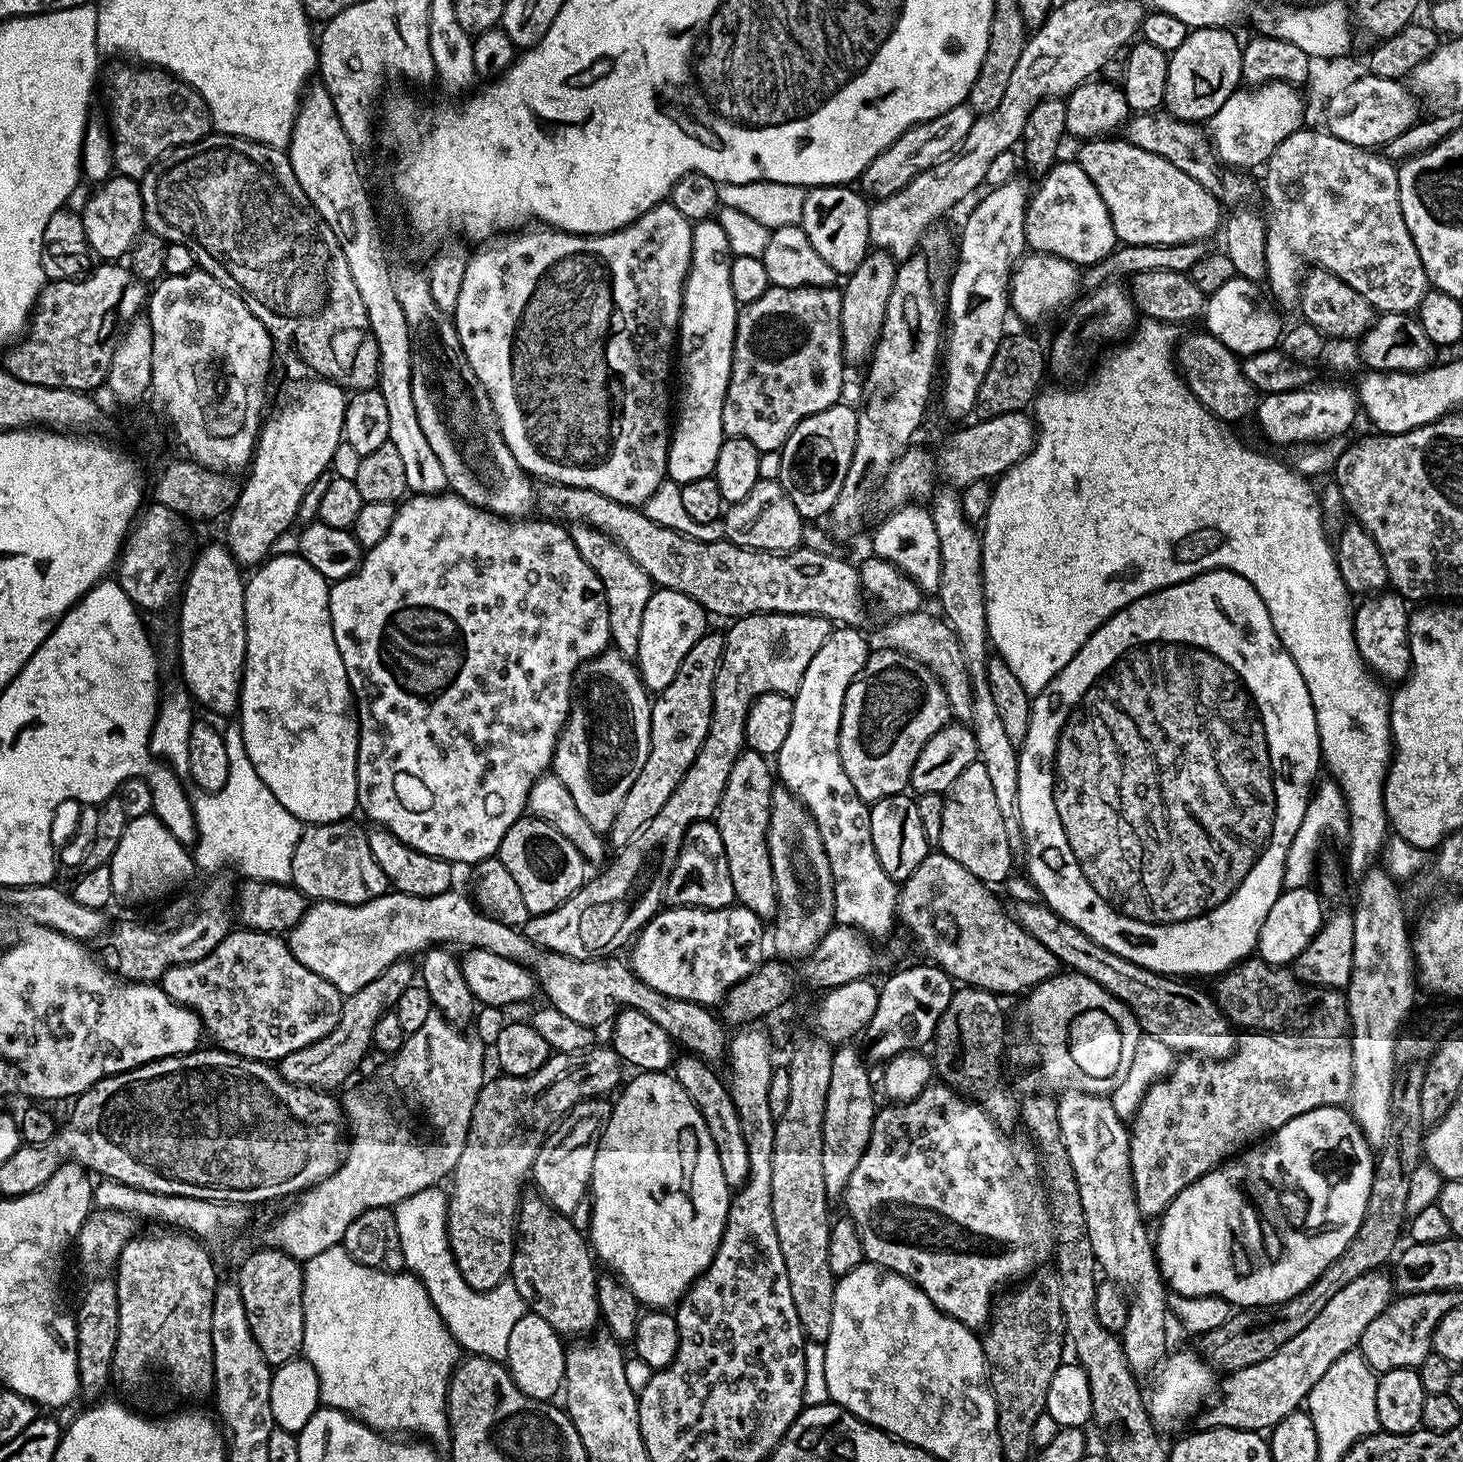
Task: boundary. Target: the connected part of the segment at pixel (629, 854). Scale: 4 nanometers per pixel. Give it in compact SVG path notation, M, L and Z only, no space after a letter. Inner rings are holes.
M754 612L751 616L739 617L733 624L736 625L732 629L727 629L724 657L720 660L720 668L716 672L716 681L712 691L712 717L708 733L690 770L682 778L674 794L670 794L666 806L662 806L662 810L658 810L656 817L617 851L620 853L617 854L616 861L597 880L589 879L569 900L549 907L544 910L548 912L542 913L541 916L532 914L529 917L522 931L526 939L536 944L536 947L576 960L611 957L619 953L619 948L636 931L637 935L648 921L661 911L665 903L664 888L668 885L670 874L680 856L686 830L699 820L712 820L715 817L716 809L720 806L720 796L724 793L726 786L726 778L730 778L732 763L736 761L736 757L741 752L745 751L744 727L750 706L759 696L767 692L795 694L806 674L806 666L810 666L814 654L818 654L818 650L834 630L828 617L815 614Z

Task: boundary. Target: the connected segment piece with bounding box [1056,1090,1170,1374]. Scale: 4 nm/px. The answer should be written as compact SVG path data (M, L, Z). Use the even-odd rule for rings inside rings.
M1083 1090L1068 1091L1059 1093L1056 1113L1058 1126L1062 1130L1062 1142L1066 1146L1066 1154L1070 1154L1070 1166L1074 1166L1074 1178L1082 1198L1086 1238L1096 1256L1099 1271L1104 1271L1109 1281L1130 1293L1128 1317L1122 1333L1126 1362L1137 1374L1151 1373L1160 1367L1160 1361L1170 1351L1169 1293L1160 1276L1150 1228L1148 1232L1132 1185L1128 1150L1130 1132L1125 1121L1115 1113L1107 1095Z

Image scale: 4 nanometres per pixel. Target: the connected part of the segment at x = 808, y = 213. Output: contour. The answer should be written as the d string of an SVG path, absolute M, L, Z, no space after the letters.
M825 184L819 188L808 188L806 206L802 206L802 222L810 246L826 261L826 266L835 270L837 277L847 278L870 251L868 235L869 201L855 187L842 184Z

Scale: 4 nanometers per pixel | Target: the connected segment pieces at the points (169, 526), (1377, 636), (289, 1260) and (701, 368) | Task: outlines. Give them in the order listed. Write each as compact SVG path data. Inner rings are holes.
M149 504L137 515L114 568L115 583L128 595L129 602L145 613L156 612L181 595L194 556L185 517L161 504Z
M1388 590L1385 596L1379 596L1365 599L1368 601L1361 608L1359 605L1355 609L1352 629L1356 639L1356 648L1373 673L1381 677L1382 675L1389 676L1390 679L1399 681L1409 675L1412 662L1412 651L1408 645L1410 608L1404 597L1395 591Z
M265 1246L241 1262L240 1273L234 1276L234 1282L238 1290L242 1290L250 1332L262 1354L266 1354L266 1362L279 1366L297 1359L304 1347L304 1270L301 1261L279 1248Z
M719 219L702 220L693 227L692 261L684 283L678 329L678 368L684 371L684 393L680 396L680 413L677 416L675 413L668 442L667 479L674 484L712 476L718 462L718 450L726 438L722 406L730 386L738 311L734 290L730 290L732 258L730 241Z

